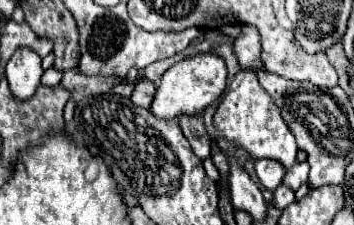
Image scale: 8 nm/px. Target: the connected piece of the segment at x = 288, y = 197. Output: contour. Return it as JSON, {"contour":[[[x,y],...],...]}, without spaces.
{"contour":[[[279,185],[275,191],[273,191],[273,203],[275,203],[275,207],[279,207],[279,209],[285,209],[289,203],[293,203],[295,201],[295,191],[293,189],[289,189],[287,185]]]}

